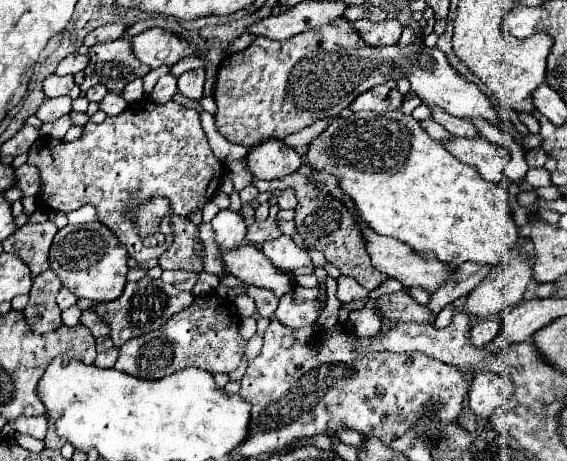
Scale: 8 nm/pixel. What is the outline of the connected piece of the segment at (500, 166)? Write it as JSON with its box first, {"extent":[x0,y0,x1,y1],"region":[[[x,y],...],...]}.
{"extent":[444,137,510,183],"region":[[[484,137],[480,139],[450,139],[448,143],[444,143],[448,147],[448,151],[452,149],[456,159],[464,161],[466,165],[476,167],[476,171],[492,181],[492,183],[500,183],[506,175],[504,175],[504,167],[510,161],[510,151],[508,147],[500,147],[494,145],[490,141],[486,141]]]}

